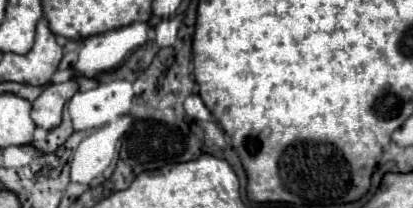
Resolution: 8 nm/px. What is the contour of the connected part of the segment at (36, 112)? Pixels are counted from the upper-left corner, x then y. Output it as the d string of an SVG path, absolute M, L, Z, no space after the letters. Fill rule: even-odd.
M67 80L63 84L49 84L39 98L33 102L31 108L31 118L37 126L51 130L57 128L61 124L61 114L63 114L63 106L65 102L77 92L77 82L75 80Z

